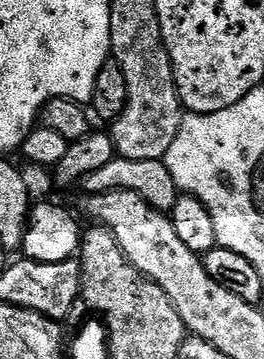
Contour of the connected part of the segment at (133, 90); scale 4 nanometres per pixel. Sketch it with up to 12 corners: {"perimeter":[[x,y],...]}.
{"perimeter":[[174,70],[134,80],[114,151],[165,161],[184,115]]}

